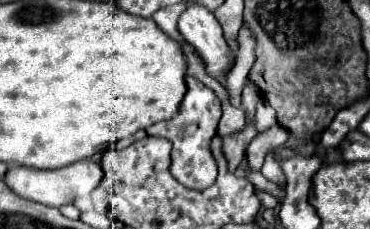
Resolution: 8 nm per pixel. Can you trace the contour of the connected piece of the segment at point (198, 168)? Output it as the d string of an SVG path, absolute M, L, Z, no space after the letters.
M186 76L186 84L188 84L188 92L180 104L178 116L146 128L146 134L170 140L172 142L172 166L170 166L172 176L188 188L204 190L212 186L218 176L218 166L210 152L210 140L216 134L216 128L222 116L222 104L220 104L220 98L210 88L194 80L192 76Z

